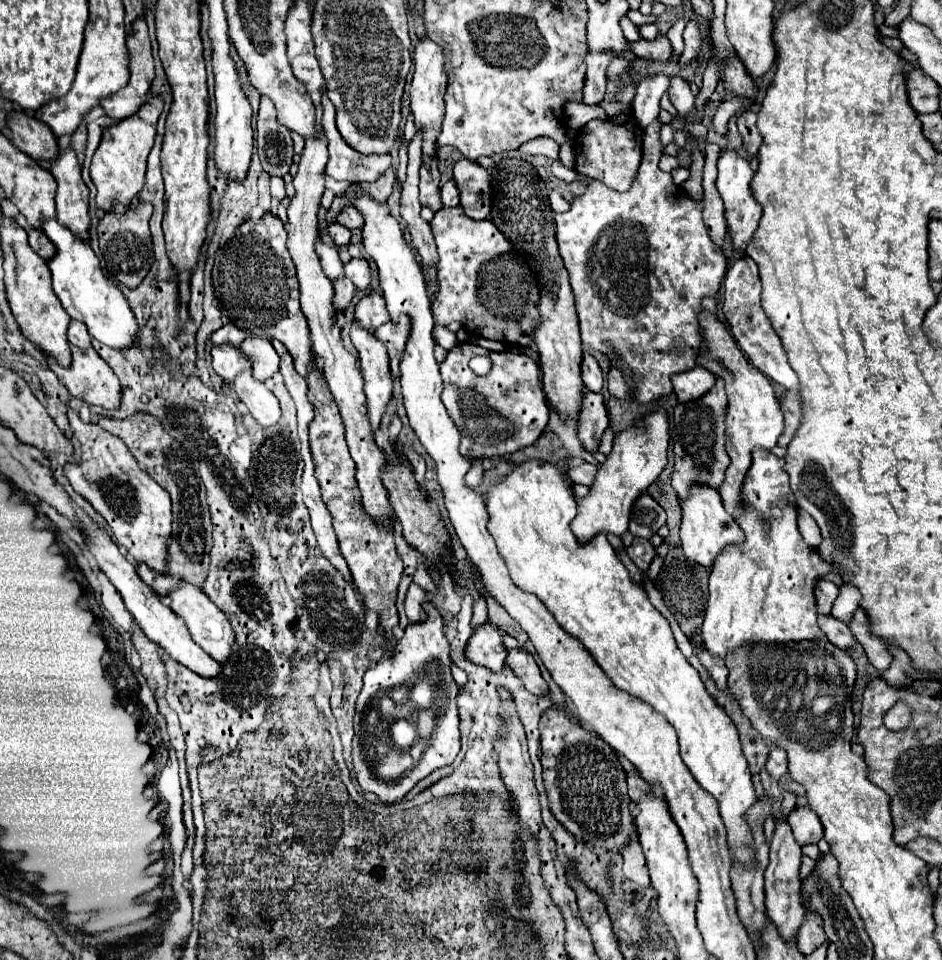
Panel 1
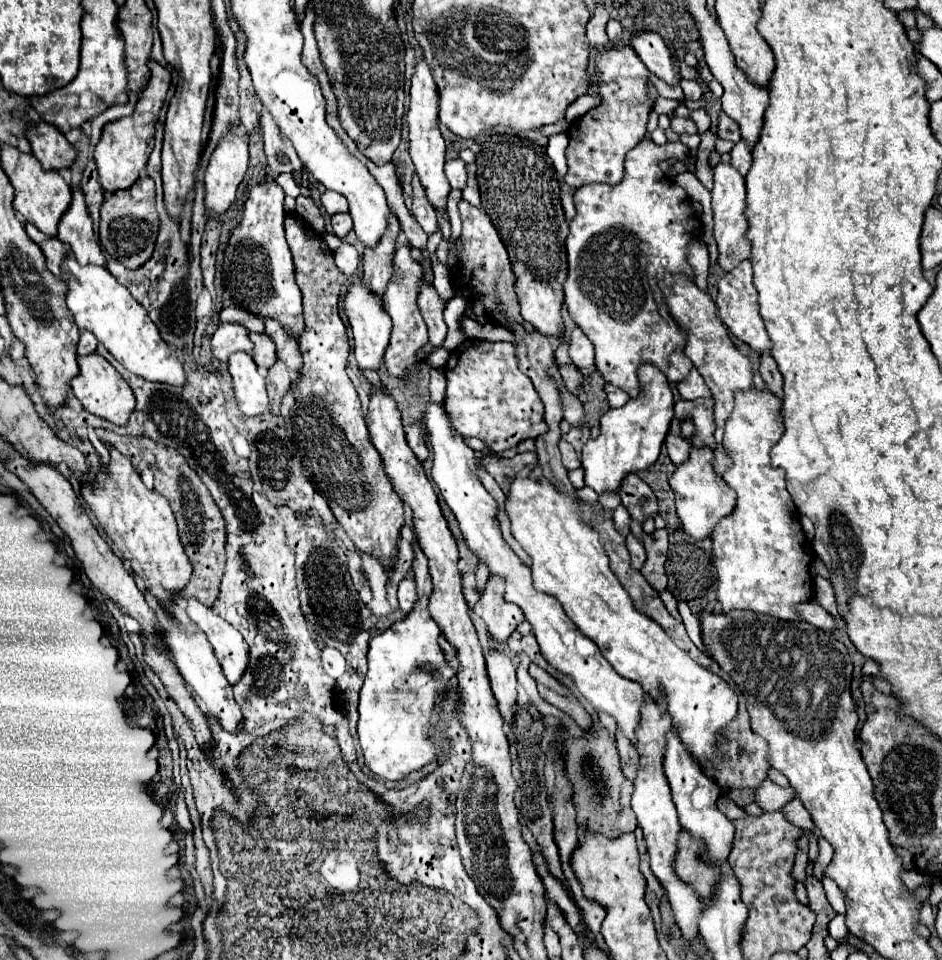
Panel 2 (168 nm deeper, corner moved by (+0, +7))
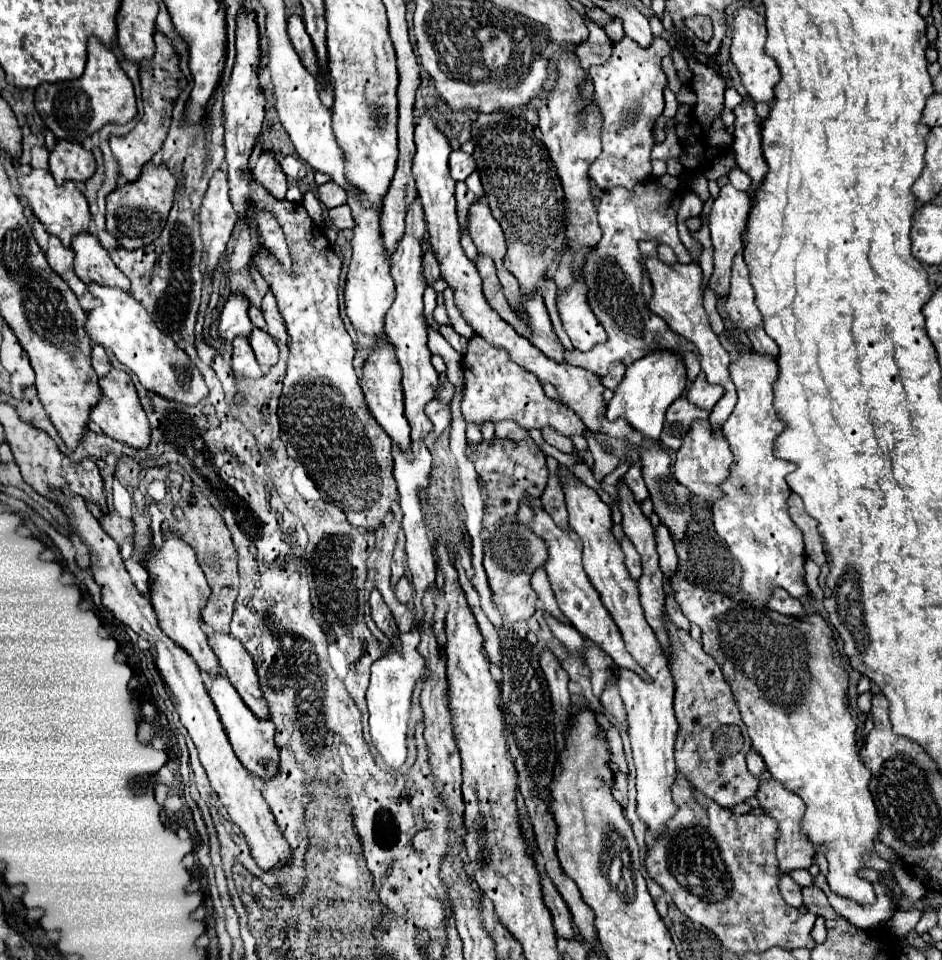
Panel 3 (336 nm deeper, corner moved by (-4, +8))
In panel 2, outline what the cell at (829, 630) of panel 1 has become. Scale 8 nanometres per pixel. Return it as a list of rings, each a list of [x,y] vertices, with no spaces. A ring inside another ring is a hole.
[[[810,600],[810,602],[806,602],[806,604],[798,604],[796,608],[798,608],[800,616],[802,616],[806,622],[814,624],[816,628],[828,630],[828,632],[834,630],[834,626],[836,626],[836,624],[834,624],[834,618],[832,618],[816,600]]]

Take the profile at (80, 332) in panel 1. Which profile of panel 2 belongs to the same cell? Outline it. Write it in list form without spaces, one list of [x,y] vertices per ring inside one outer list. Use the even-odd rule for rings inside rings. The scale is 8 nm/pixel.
[[[80,330],[80,342],[78,342],[78,354],[90,354],[96,350],[96,336],[92,336],[92,332]]]

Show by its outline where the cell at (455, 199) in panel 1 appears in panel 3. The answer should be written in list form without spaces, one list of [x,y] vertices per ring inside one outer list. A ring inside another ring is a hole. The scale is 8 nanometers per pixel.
[[[456,149],[450,153],[450,175],[454,181],[464,181],[472,171],[476,169],[476,163],[472,155]]]

